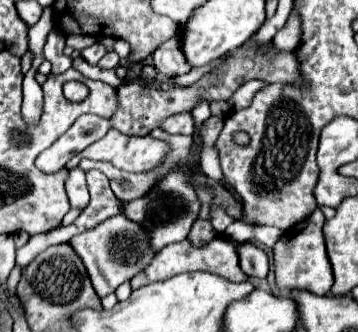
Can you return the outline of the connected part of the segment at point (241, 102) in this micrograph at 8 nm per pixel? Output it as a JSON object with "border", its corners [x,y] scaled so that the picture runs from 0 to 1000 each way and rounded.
{"border":[[[701,241],[690,247],[684,259],[673,259],[656,289],[640,301],[640,313],[656,325],[656,331],[673,331],[673,325],[690,325],[701,313],[701,295],[712,289],[712,277],[723,277],[729,265],[740,265],[751,247],[735,247],[735,241]]]}

